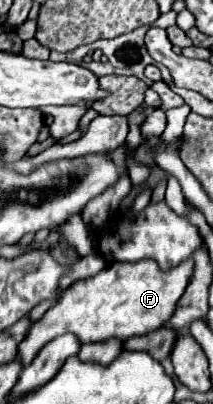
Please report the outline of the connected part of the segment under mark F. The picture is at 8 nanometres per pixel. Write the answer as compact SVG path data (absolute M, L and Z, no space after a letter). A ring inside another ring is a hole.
M155 260L139 262L113 262L99 274L73 282L37 322L33 322L27 338L19 344L17 360L27 366L35 354L53 338L67 332L75 334L83 344L103 342L109 338L127 340L131 336L149 334L169 322L173 316L181 294L185 292L189 280L193 278L193 260L185 260L169 272L157 268Z

